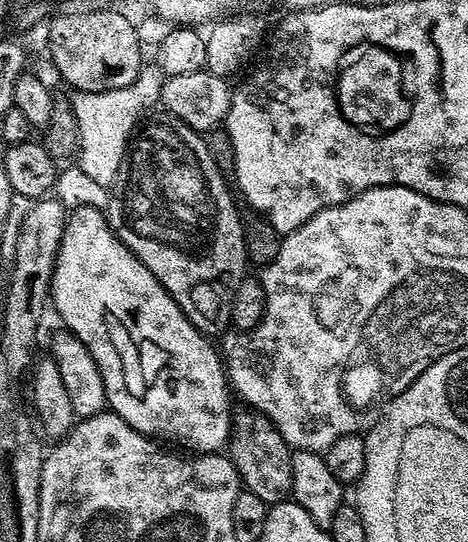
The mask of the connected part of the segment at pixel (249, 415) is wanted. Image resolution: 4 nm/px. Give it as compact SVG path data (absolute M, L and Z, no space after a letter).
M255 409L237 410L232 417L232 438L230 440L230 458L238 469L240 482L250 493L262 497L270 505L283 503L292 493L292 456L293 448L276 431L260 411Z

